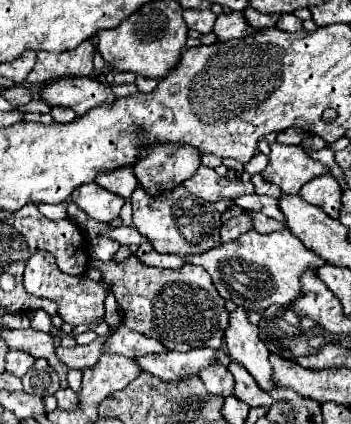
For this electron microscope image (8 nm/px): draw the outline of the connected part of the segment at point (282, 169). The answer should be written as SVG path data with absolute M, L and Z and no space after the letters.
M272 143L268 165L260 175L264 181L278 185L282 193L298 195L304 183L322 173L328 173L328 169L322 163L310 159L300 145Z

